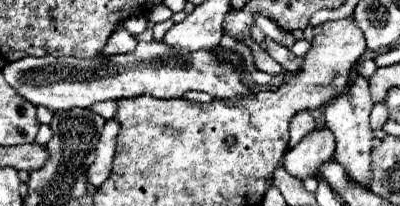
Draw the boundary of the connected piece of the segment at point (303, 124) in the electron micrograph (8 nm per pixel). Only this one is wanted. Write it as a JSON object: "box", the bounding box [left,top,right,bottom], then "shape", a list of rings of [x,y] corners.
{"box":[290,111,316,147],"shape":[[[308,111],[296,113],[292,117],[292,121],[290,121],[290,147],[298,145],[300,139],[304,135],[308,135],[310,131],[314,131],[314,129],[316,129],[316,121],[314,121],[314,117]]]}

